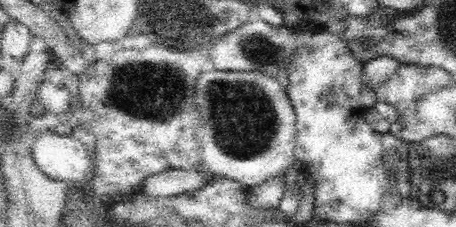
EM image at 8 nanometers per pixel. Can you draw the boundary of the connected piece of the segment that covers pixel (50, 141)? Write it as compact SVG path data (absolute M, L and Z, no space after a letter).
M42 132L34 137L32 155L42 173L50 179L68 183L78 183L84 189L84 183L90 183L92 155L84 143L70 135L58 135L54 132Z

